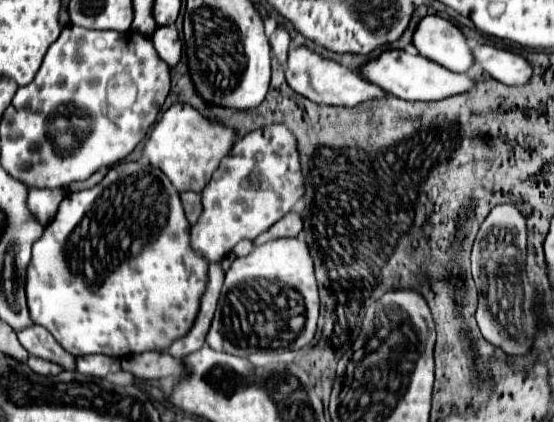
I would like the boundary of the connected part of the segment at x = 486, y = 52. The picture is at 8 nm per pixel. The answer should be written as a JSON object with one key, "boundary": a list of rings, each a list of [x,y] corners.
{"boundary":[[[477,46],[473,52],[475,52],[477,64],[501,84],[525,86],[531,82],[533,66],[521,54],[513,56],[513,52],[507,52],[495,46]]]}

